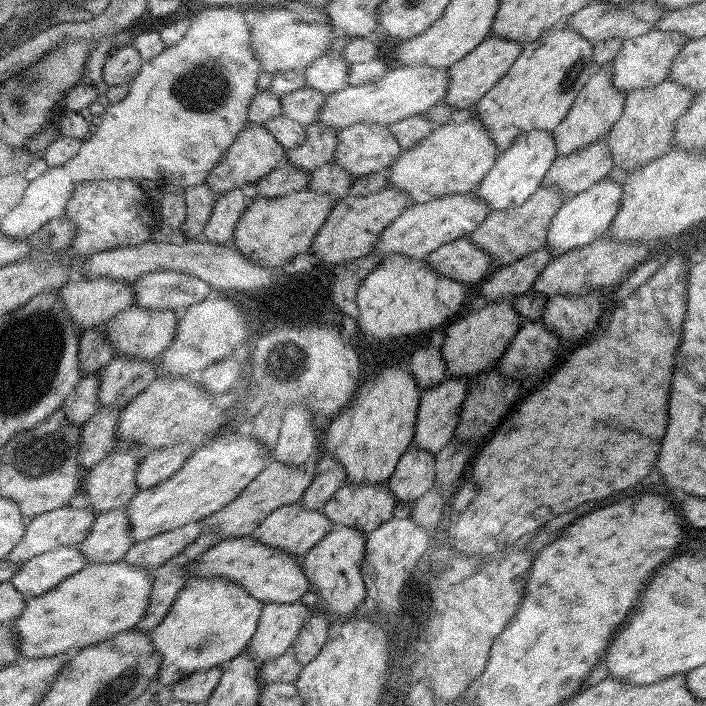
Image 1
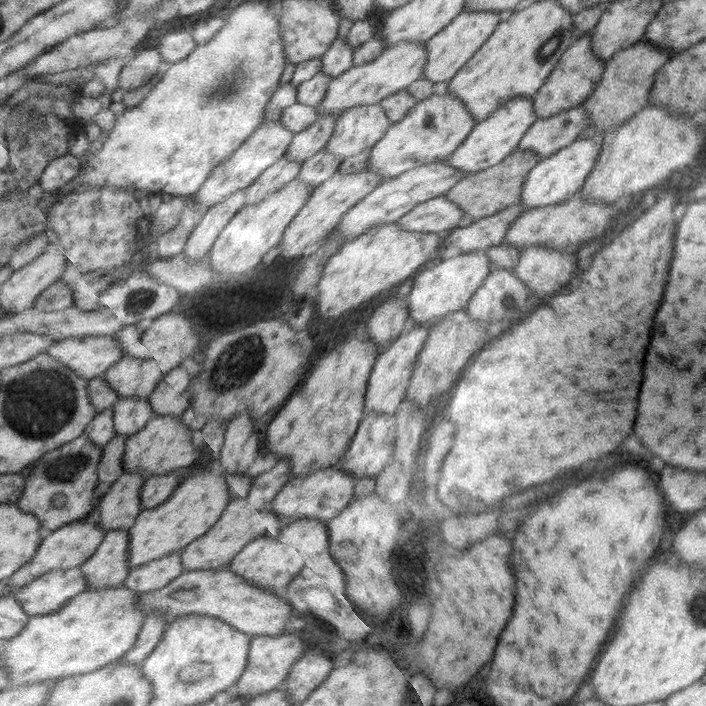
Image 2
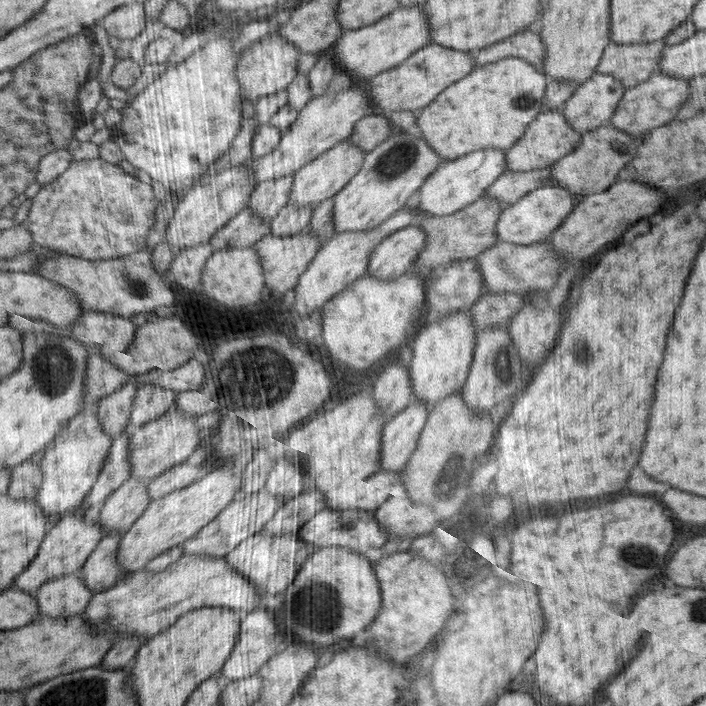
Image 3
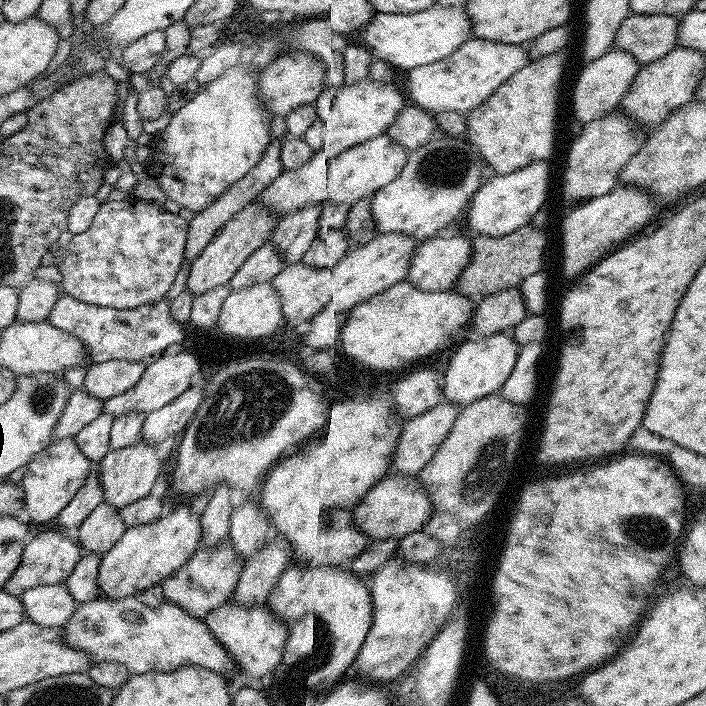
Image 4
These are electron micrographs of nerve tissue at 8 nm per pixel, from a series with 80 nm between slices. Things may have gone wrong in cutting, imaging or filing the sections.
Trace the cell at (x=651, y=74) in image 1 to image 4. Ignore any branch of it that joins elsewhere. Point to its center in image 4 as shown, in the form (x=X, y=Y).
(x=600, y=86)

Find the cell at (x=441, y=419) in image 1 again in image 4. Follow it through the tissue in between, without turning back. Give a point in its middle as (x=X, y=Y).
(x=426, y=434)

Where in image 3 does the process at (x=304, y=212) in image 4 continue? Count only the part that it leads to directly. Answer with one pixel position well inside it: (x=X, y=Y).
(x=268, y=198)

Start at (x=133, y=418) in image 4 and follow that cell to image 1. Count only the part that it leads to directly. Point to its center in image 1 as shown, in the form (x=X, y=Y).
(x=121, y=382)

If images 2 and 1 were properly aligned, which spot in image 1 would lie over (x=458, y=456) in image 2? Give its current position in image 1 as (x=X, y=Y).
(x=488, y=502)

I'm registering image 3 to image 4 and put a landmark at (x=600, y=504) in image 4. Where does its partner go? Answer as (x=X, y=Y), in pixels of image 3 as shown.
(x=602, y=532)

